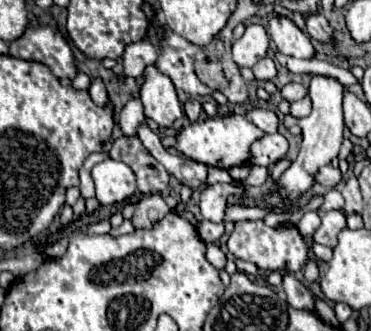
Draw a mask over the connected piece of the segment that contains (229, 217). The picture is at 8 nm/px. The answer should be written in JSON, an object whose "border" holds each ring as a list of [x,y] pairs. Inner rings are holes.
{"border":[[[234,205],[234,207],[228,207],[226,209],[226,221],[244,221],[244,219],[262,219],[268,211],[266,209],[258,209],[258,207],[240,207],[240,205]]]}

